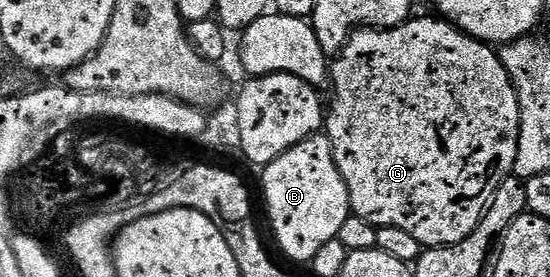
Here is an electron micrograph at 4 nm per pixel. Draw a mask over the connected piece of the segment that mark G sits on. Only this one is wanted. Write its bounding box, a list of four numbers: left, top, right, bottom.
[324,16,521,248]

